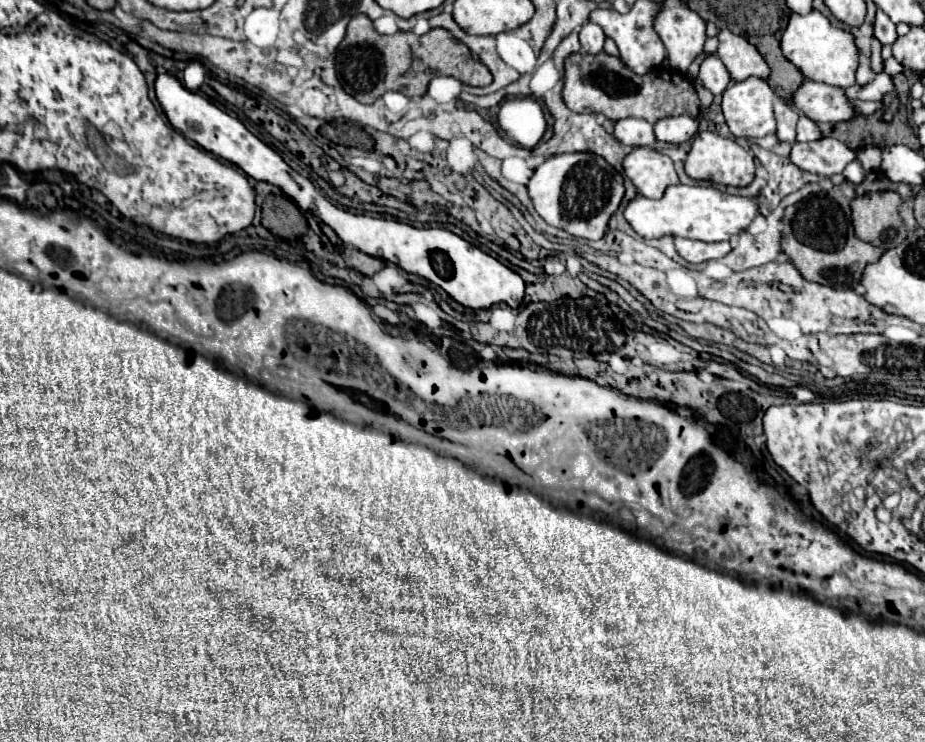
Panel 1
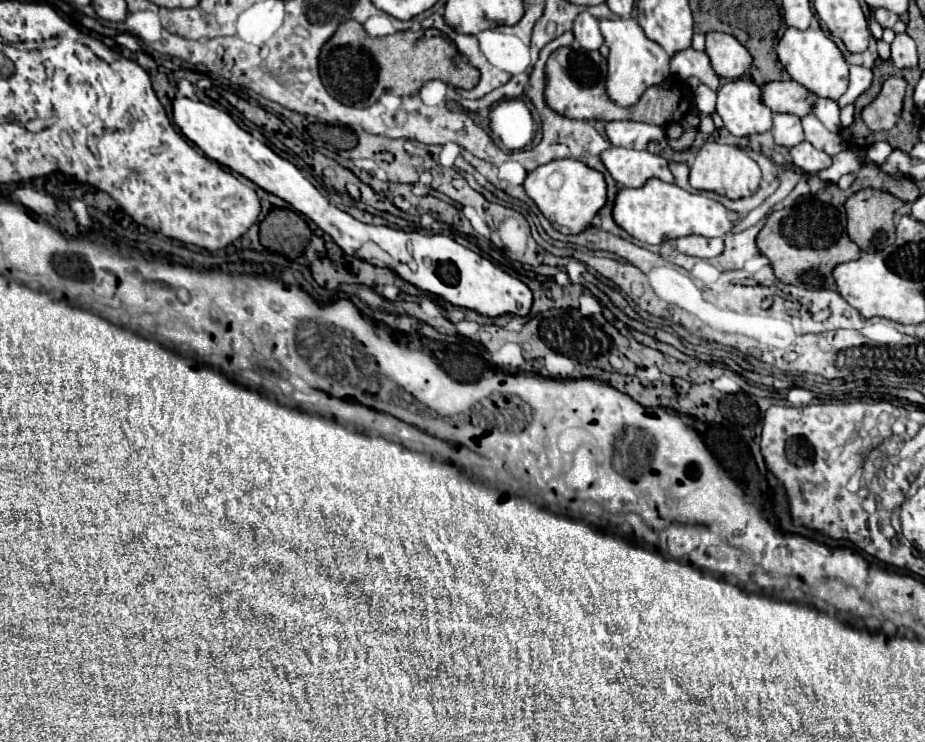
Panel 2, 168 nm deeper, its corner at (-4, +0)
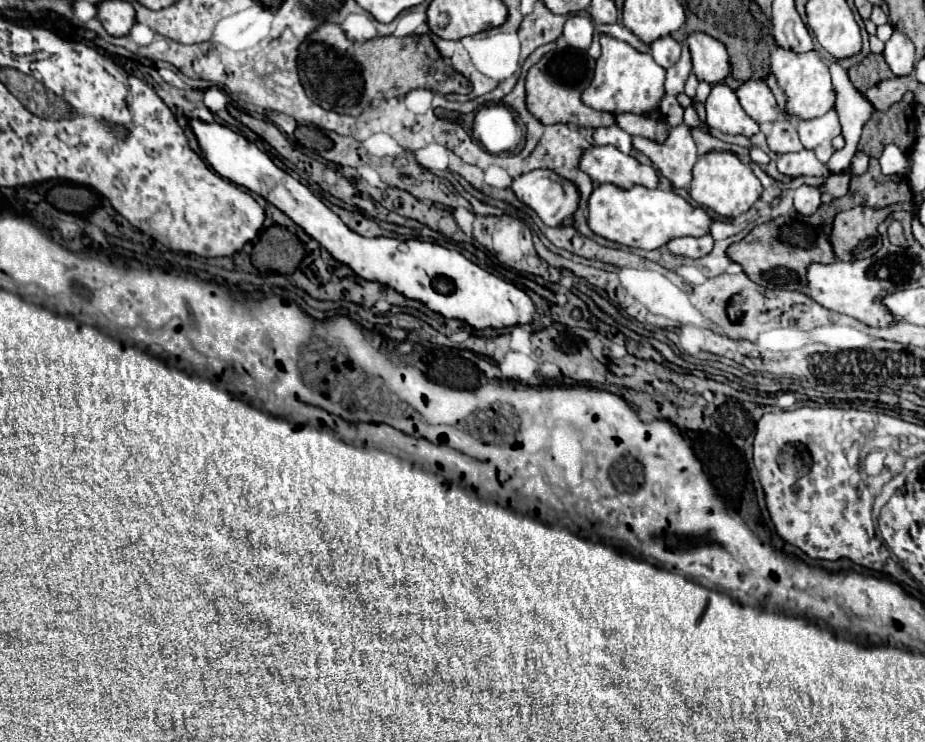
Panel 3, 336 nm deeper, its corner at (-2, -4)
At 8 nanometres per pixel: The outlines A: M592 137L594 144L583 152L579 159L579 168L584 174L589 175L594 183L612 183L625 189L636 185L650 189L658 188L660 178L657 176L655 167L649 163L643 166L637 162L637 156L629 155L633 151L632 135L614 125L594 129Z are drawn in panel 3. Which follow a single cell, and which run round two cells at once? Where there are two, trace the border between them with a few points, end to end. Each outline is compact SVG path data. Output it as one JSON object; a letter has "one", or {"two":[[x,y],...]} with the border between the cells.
{"A":{"two":[[593,144],[609,144],[628,155]]}}

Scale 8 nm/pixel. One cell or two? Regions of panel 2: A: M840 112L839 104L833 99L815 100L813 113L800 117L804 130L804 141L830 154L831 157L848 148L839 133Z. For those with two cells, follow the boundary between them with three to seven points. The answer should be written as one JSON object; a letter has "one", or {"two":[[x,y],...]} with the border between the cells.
{"A":{"two":[[813,112],[831,131],[838,132]]}}

